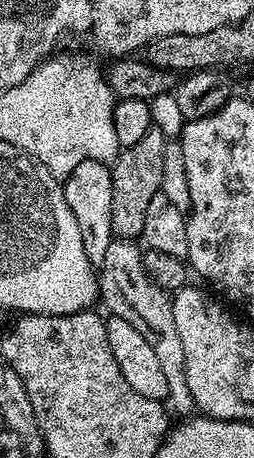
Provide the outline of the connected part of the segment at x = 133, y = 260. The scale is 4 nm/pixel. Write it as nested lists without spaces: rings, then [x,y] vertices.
[[[115,238],[107,246],[107,254],[99,266],[99,300],[101,304],[105,303],[104,311],[109,311],[110,317],[127,322],[135,330],[139,330],[139,334],[143,334],[143,339],[147,341],[147,346],[151,346],[163,369],[163,378],[167,378],[168,407],[172,411],[174,408],[178,417],[185,418],[194,411],[195,405],[187,386],[187,364],[183,354],[183,341],[175,326],[173,301],[170,293],[155,286],[155,282],[147,278],[141,265],[142,249],[135,245],[133,240]]]

